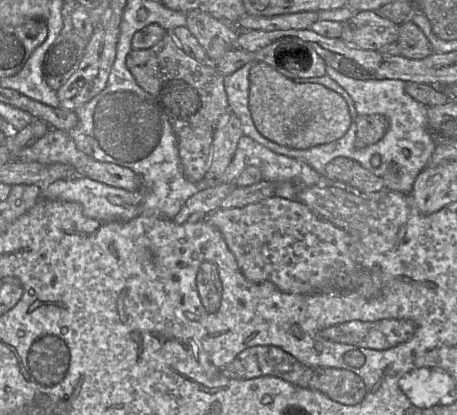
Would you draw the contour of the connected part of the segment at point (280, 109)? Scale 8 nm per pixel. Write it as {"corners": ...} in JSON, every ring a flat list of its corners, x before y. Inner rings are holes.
{"corners":[[256,62,249,72,248,107,256,129,268,140,295,149,307,149,341,138,352,122,345,99,317,83,296,83,264,62]]}

